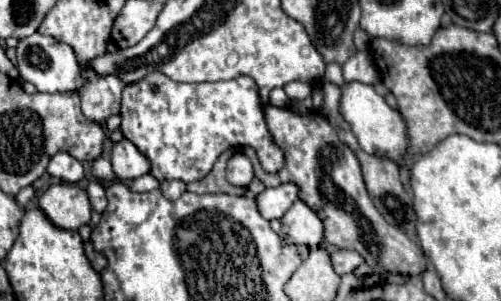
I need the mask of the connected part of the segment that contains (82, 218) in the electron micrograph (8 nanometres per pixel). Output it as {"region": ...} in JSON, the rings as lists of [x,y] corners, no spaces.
{"region":[[[77,183],[51,185],[37,201],[37,207],[61,229],[79,229],[91,221],[91,203]]]}

